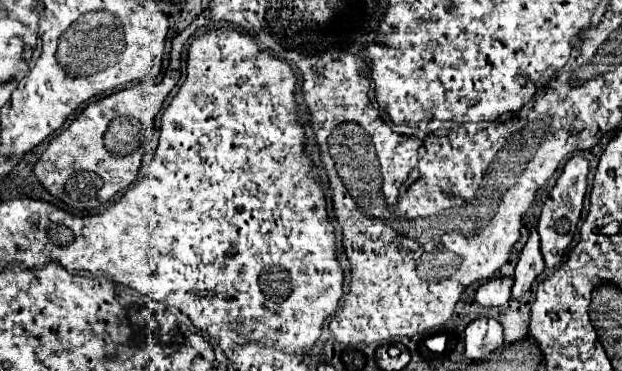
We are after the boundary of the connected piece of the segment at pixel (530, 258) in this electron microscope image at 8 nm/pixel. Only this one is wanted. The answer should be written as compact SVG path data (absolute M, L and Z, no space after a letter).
M531 229L531 237L527 241L527 245L523 247L517 267L515 267L515 285L511 289L511 297L521 297L525 291L529 291L529 287L533 285L533 281L545 271L545 261L539 249L539 235L535 229Z

